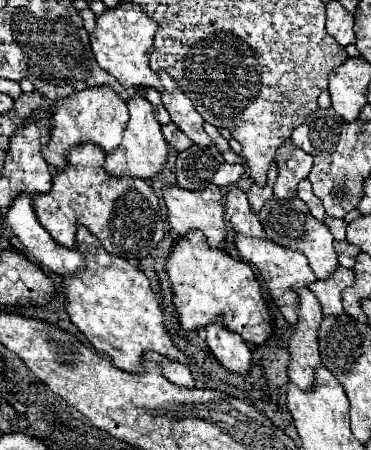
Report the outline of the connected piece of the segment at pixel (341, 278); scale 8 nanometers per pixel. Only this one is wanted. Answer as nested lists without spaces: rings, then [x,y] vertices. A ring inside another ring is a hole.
[[[337,266],[337,270],[329,278],[315,280],[313,284],[309,284],[309,290],[313,290],[313,294],[317,296],[317,300],[319,300],[321,308],[323,308],[325,316],[337,316],[337,314],[343,312],[341,292],[349,284],[353,284],[353,280],[355,280],[353,270]]]

